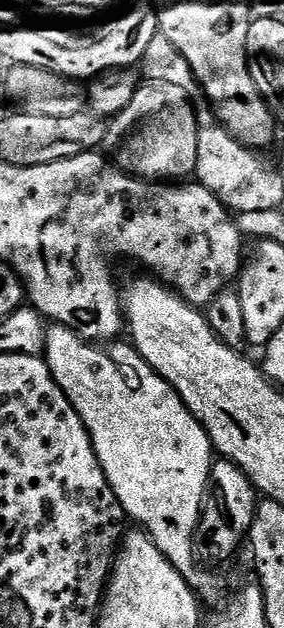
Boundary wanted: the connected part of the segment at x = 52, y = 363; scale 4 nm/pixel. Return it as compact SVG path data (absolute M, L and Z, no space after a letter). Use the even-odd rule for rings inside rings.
M53 326L48 329L45 359L57 386L61 386L73 410L77 410L93 442L101 470L119 499L126 519L139 523L136 525L151 537L157 550L161 550L167 561L183 575L200 601L219 600L223 596L222 578L215 573L218 571L208 570L195 558L195 531L199 515L203 513L203 495L213 463L211 439L199 419L187 409L177 390L158 376L130 343L119 343L100 346L76 336L65 327Z

